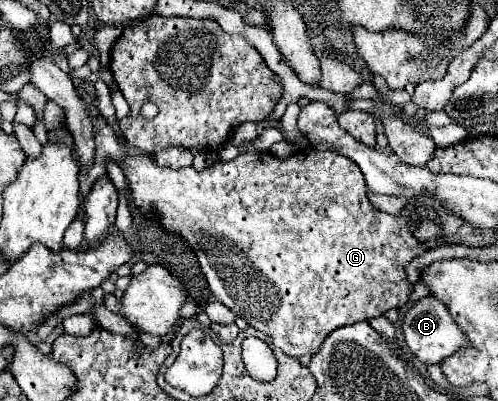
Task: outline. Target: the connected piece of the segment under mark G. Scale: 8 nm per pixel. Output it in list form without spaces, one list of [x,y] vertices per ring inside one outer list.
[[[101,116],[93,118],[93,128],[95,128],[97,150],[95,150],[93,164],[91,166],[81,166],[81,170],[79,170],[81,194],[87,196],[91,192],[91,188],[93,188],[93,182],[97,182],[99,178],[107,176],[107,168],[105,168],[107,160],[117,162],[121,166],[123,174],[129,180],[129,186],[131,186],[131,192],[133,192],[133,202],[135,202],[137,210],[141,214],[149,214],[161,226],[165,226],[165,230],[169,230],[169,232],[185,238],[185,242],[189,242],[189,248],[199,258],[201,270],[203,270],[203,274],[205,274],[205,278],[209,282],[209,288],[211,288],[215,300],[221,302],[221,304],[225,304],[235,316],[245,318],[249,322],[249,326],[253,326],[255,330],[265,332],[273,340],[273,344],[279,350],[283,350],[285,354],[289,354],[293,358],[299,358],[303,354],[315,354],[319,350],[319,346],[323,344],[325,336],[329,332],[333,332],[335,328],[347,326],[347,324],[355,324],[355,322],[361,322],[361,320],[369,320],[369,318],[375,318],[375,316],[381,316],[385,310],[389,310],[389,308],[401,308],[401,306],[405,306],[409,302],[409,294],[411,294],[413,286],[407,282],[403,266],[407,262],[411,262],[417,254],[425,252],[425,244],[421,244],[421,242],[417,242],[413,238],[413,230],[407,226],[407,222],[411,218],[419,220],[419,214],[415,210],[413,212],[403,210],[399,216],[391,216],[391,214],[385,214],[385,212],[377,210],[375,206],[371,206],[371,202],[367,198],[365,178],[363,178],[361,170],[357,168],[357,164],[351,162],[349,158],[345,158],[345,156],[341,156],[337,152],[331,152],[331,150],[313,150],[313,148],[309,148],[309,150],[297,150],[289,158],[275,158],[269,152],[239,154],[235,160],[231,160],[231,162],[217,162],[217,164],[213,164],[213,168],[205,168],[203,172],[195,172],[193,168],[173,170],[173,168],[159,166],[151,156],[125,152],[123,142],[119,140],[119,136],[113,130],[113,126],[107,124],[105,118],[101,118]]]

